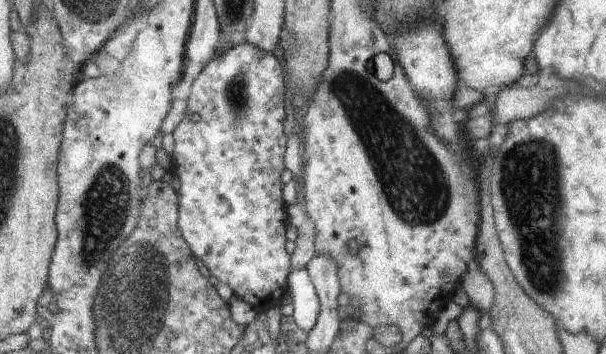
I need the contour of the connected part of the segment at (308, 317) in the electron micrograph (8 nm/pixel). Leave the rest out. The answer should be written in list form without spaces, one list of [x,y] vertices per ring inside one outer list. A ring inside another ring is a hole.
[[[306,266],[291,273],[290,286],[293,319],[297,327],[309,333],[318,321],[321,303]]]

